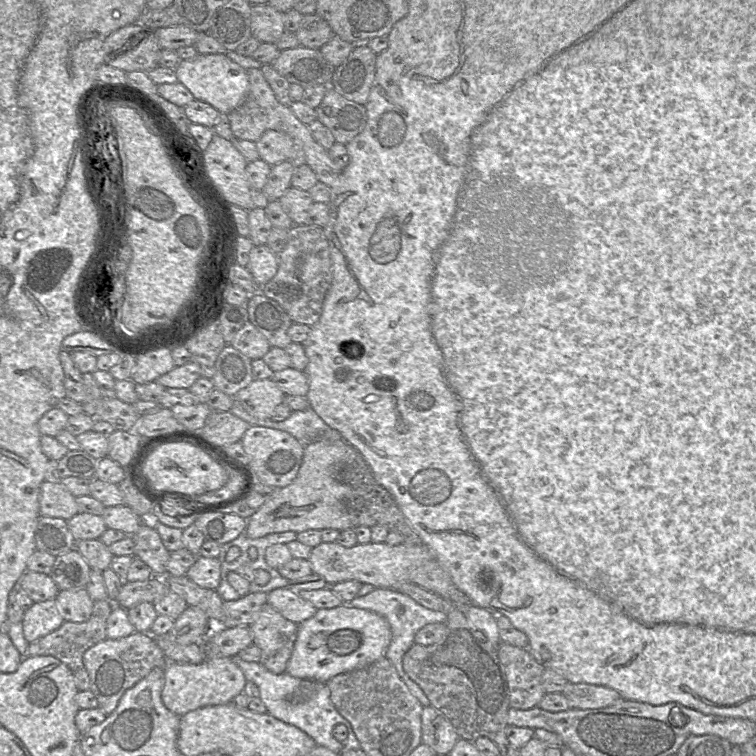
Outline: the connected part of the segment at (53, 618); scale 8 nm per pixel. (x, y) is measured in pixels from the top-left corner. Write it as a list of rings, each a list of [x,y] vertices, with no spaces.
[[[55,598],[34,604],[24,612],[23,634],[28,643],[33,643],[57,630],[65,620],[60,615]]]

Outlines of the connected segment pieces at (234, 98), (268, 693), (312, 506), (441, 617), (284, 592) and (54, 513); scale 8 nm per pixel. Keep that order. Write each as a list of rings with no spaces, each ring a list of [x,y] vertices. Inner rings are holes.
[[[198,54],[189,60],[180,60],[175,68],[177,79],[194,96],[210,104],[222,115],[229,115],[246,99],[249,91],[247,70],[232,61],[226,54]]]
[[[238,655],[231,659],[241,669],[246,680],[257,685],[260,691],[259,698],[264,702],[271,716],[299,728],[317,745],[324,746],[335,753],[341,754],[344,748],[353,750],[361,748],[351,724],[340,715],[332,703],[327,683],[302,680],[286,672],[274,674],[260,662],[247,662]],[[338,724],[345,725],[348,731],[348,737],[344,743],[337,741],[333,736],[333,728]]]
[[[321,440],[305,444],[302,463],[296,477],[289,485],[275,489],[272,496],[247,519],[245,529],[247,537],[256,539],[273,533],[300,533],[328,528],[344,531],[358,527],[358,524],[354,523],[352,508],[344,505],[344,501],[350,495],[350,488],[342,480],[342,469],[355,458],[356,452],[358,450],[345,440]]]
[[[375,588],[372,592],[362,597],[356,597],[349,603],[344,603],[348,607],[371,610],[384,617],[390,625],[391,642],[386,650],[385,656],[396,668],[399,676],[406,684],[411,694],[415,696],[423,707],[429,706],[430,702],[423,690],[406,674],[403,669],[404,654],[415,643],[416,633],[425,625],[430,623],[445,623],[447,615],[442,611],[434,611],[417,603],[410,596],[403,594],[395,589]]]
[[[293,588],[270,591],[267,594],[267,604],[297,625],[311,618],[318,610],[311,602],[301,598]]]
[[[51,477],[41,484],[39,502],[42,516],[69,520],[79,513],[75,497],[60,480]]]

